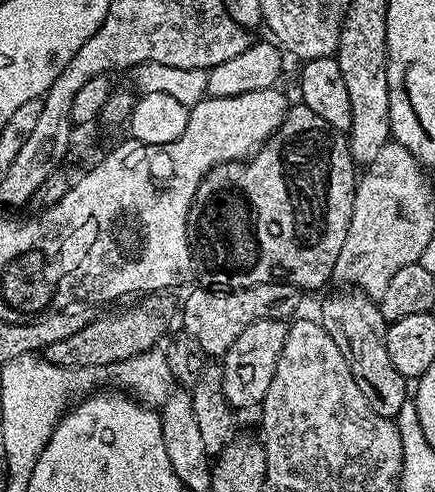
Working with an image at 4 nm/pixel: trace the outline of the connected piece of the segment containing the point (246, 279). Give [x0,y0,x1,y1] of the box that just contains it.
[189,103,358,291]

